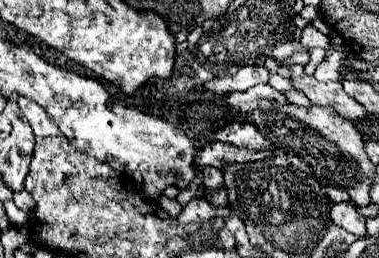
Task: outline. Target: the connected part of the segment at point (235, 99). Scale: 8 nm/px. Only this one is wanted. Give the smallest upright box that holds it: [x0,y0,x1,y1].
[225,85,289,113]

